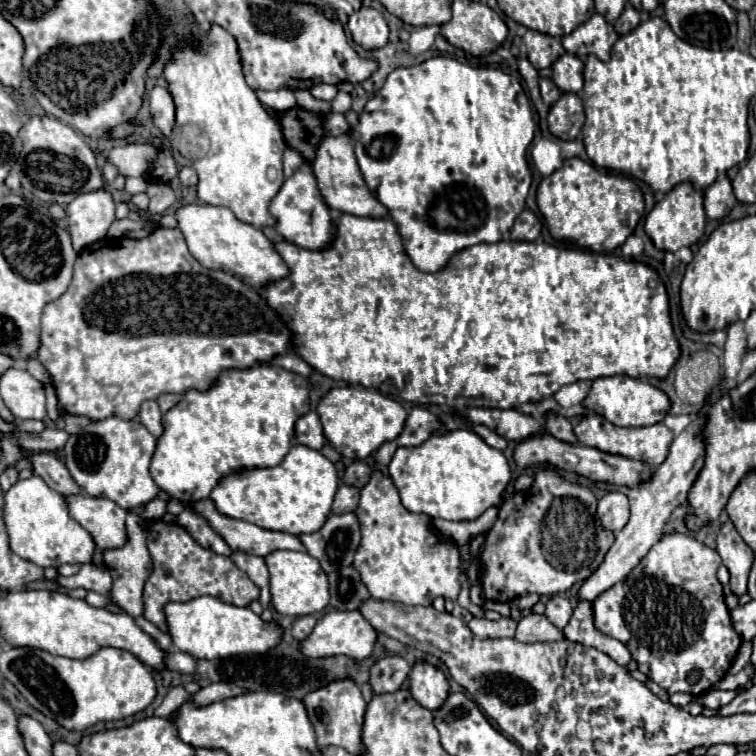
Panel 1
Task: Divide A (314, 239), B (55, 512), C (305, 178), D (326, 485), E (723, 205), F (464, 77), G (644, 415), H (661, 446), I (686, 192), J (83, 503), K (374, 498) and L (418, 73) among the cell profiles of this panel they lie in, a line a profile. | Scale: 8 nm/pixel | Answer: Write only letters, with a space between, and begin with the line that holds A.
A C
B
D
E
F L
G
H
I
J
K

